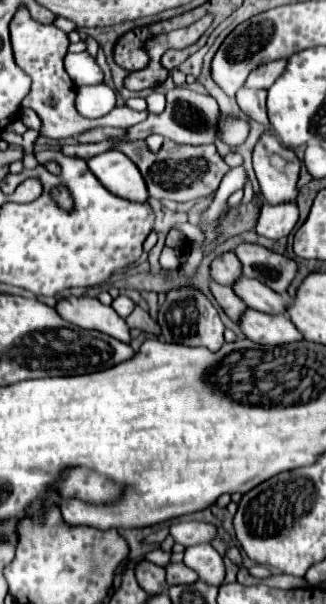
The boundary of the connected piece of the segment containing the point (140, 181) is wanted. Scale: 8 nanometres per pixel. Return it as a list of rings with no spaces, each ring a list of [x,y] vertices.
[[[106,150],[88,158],[88,168],[94,176],[112,192],[134,202],[148,200],[148,190],[144,178],[136,164],[118,150]]]

